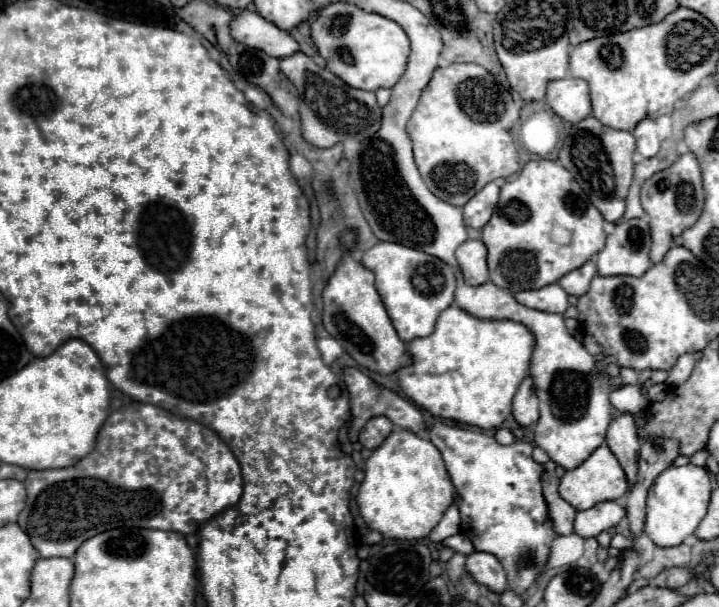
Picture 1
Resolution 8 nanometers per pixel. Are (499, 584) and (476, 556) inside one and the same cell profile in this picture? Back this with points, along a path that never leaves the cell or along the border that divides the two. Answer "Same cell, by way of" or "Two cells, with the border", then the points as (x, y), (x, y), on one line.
Same cell, by way of (498, 584)

